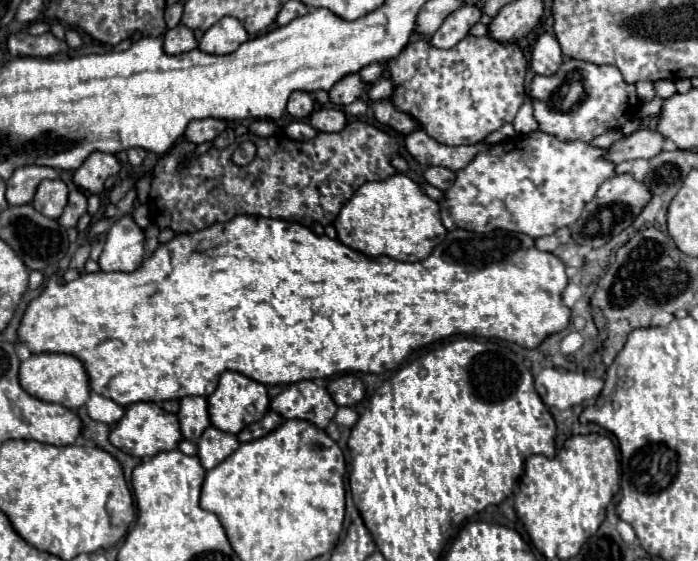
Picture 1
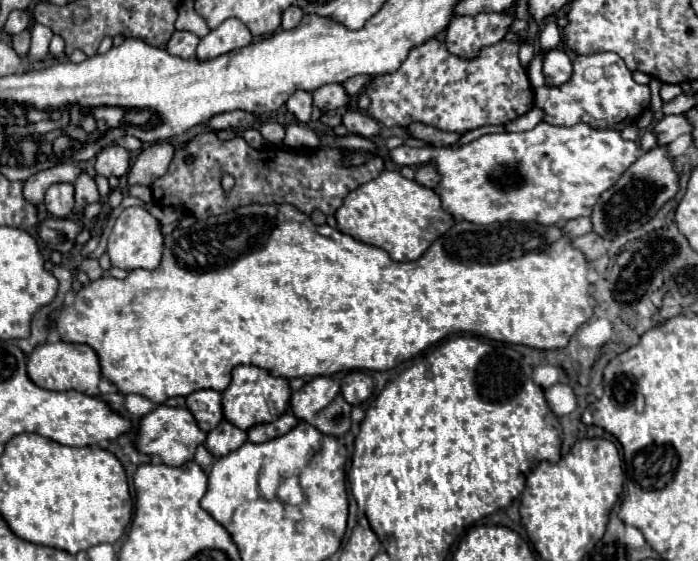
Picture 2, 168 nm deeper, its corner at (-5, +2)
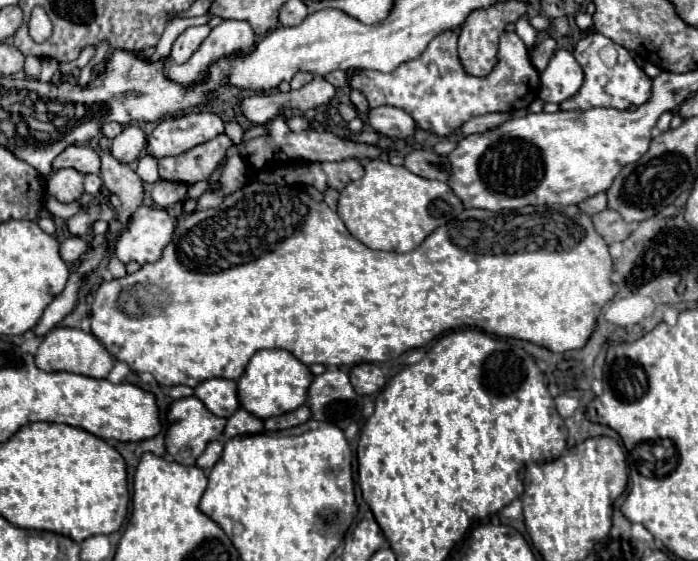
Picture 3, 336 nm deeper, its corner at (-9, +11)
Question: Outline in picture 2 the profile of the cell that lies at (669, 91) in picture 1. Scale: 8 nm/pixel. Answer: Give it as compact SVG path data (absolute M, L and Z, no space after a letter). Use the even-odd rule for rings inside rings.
M617 53L577 55L573 61L573 77L563 87L539 87L535 91L535 105L545 111L545 121L551 125L587 123L599 129L623 129L633 123L651 101L647 85L633 81L631 71Z

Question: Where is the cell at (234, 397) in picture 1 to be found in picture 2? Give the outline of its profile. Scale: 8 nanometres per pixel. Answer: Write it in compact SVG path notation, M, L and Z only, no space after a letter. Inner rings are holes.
M239 365L233 369L231 385L223 391L223 413L225 419L235 427L247 431L259 423L271 423L275 417L281 417L289 409L291 387L283 377L275 377L269 371L255 365Z

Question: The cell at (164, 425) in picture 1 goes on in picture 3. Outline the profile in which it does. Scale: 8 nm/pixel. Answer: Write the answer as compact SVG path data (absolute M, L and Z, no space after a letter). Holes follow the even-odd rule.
M195 396L173 400L169 404L169 410L167 410L167 422L169 422L169 426L167 426L167 432L165 432L165 448L173 456L173 460L183 464L183 466L195 464L199 454L205 450L205 446L211 440L221 438L223 424L225 424L223 418L217 418L215 414L211 414L205 408L205 404Z

